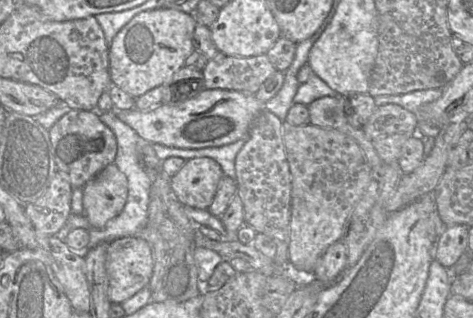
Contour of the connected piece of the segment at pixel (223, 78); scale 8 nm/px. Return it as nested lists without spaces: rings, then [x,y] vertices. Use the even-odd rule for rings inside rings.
[[[220,52],[202,70],[206,89],[239,91],[252,95],[276,71],[266,54],[236,57]]]

